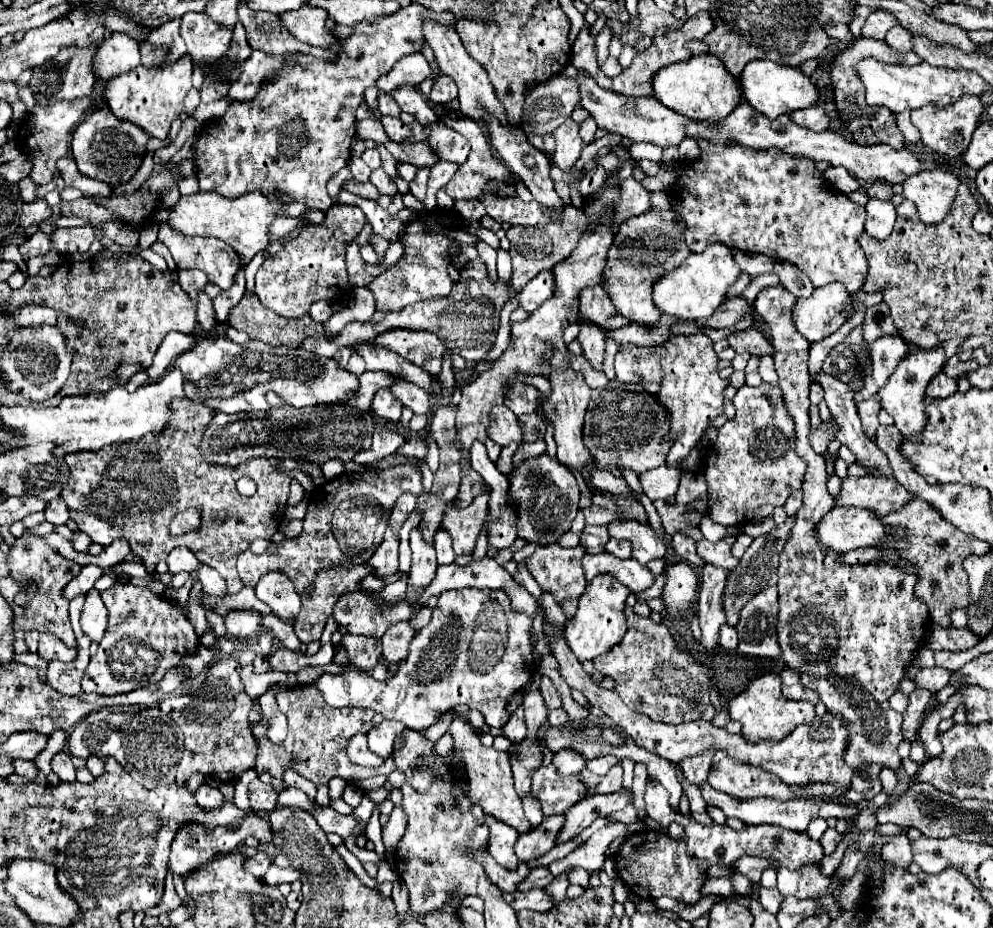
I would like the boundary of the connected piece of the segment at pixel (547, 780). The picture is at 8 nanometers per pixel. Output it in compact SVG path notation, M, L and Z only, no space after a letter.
M542 765L532 775L532 793L542 803L544 815L562 815L586 795L586 787L576 775L558 777L554 765Z

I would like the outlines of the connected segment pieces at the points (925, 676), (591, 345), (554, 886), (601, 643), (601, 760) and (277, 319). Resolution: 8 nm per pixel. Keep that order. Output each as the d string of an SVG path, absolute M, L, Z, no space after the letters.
M924 667L918 671L916 675L916 685L918 687L924 687L928 691L940 691L942 687L946 687L950 681L950 671L946 667Z
M580 319L576 323L580 325L580 333L576 339L582 347L584 357L592 363L596 371L602 371L602 359L604 359L604 347L606 347L604 331L594 323L584 323Z
M568 871L562 873L562 875L558 875L558 877L554 877L552 883L548 883L546 891L548 891L548 895L552 895L554 905L560 903L562 899L566 899L566 889L568 889L568 885L570 885L570 881L568 881Z
M598 575L592 579L592 583L586 587L584 595L578 599L578 609L572 621L568 621L564 629L564 639L570 645L572 653L580 663L586 659L596 659L598 655L604 655L622 641L626 633L626 617L624 617L624 601L628 597L628 587L624 587L620 581L616 581L612 575Z
M604 755L604 757L596 757L596 759L588 761L586 767L588 767L592 773L596 773L596 775L606 775L608 769L614 767L616 763L620 763L618 757L614 757L614 755Z
M246 293L240 299L240 303L230 309L228 325L238 329L238 331L246 331L250 339L260 339L260 341L264 341L272 347L280 347L280 345L298 347L308 337L332 337L324 331L324 323L316 323L310 315L304 315L304 317L298 317L298 319L284 319L284 317L276 315L274 311L266 309L256 295L246 295Z

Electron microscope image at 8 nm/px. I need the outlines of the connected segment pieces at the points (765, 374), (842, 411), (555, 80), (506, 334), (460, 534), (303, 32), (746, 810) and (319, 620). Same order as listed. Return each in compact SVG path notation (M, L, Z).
M760 355L760 375L762 375L762 381L770 383L770 385L776 385L778 383L778 375L774 371L774 361L770 355Z
M820 371L820 373L816 375L816 381L824 387L828 409L830 409L830 413L838 419L840 431L838 431L836 439L838 439L842 445L846 445L846 447L848 447L848 449L858 457L858 463L860 463L860 465L876 467L876 473L874 473L876 477L892 477L892 469L890 469L890 465L888 465L886 455L876 447L876 443L874 443L874 441L870 441L870 439L864 435L864 431L862 431L862 427L860 427L858 407L856 407L856 403L854 403L854 395L848 391L848 385L846 385L846 383L842 383L842 381L838 381L836 377L824 375L824 371Z
M554 75L546 83L538 85L524 101L520 129L528 137L546 135L558 129L558 125L562 125L578 105L578 83L584 77L586 75L566 79Z
M517 298L504 305L500 312L500 323L496 334L496 341L486 358L487 361L495 361L507 349L510 342L510 316L518 307Z
M480 495L472 501L470 507L450 507L444 515L442 527L450 533L454 539L454 553L456 555L470 555L476 547L478 535L486 521L486 509L488 509L488 497Z
M304 5L298 11L288 11L288 13L282 13L280 17L284 17L288 31L294 33L294 37L298 37L300 41L304 41L308 45L328 49L334 43L338 43L334 29L328 31L328 27L326 27L328 13L324 9L318 9L318 7L312 9L308 5Z
M704 783L700 787L702 791L702 797L706 799L708 805L716 805L720 807L728 817L736 817L748 825L762 825L762 823L768 823L768 825L778 825L778 827L784 827L784 829L790 829L790 831L806 831L810 821L820 817L820 819L828 819L828 817L840 817L840 819L852 819L860 813L860 805L838 805L834 801L826 801L826 803L814 803L814 801L806 801L806 799L796 799L796 801L774 801L774 799L738 799L738 797L732 797L732 795L726 795L726 793L720 793L720 791L714 791L708 783Z
M356 565L356 567L334 567L334 569L326 569L320 571L318 577L314 579L314 585L308 589L308 595L302 597L302 609L300 615L294 619L294 631L299 640L303 643L310 643L321 638L326 621L332 617L332 609L336 599L340 599L346 593L354 593L360 589L360 579L364 579L366 575L370 575L370 567L368 565Z

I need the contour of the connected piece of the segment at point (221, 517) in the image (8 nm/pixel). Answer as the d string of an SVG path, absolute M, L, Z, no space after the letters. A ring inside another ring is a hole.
M174 399L174 403L170 403L170 411L172 411L172 419L166 431L162 431L162 435L144 435L138 441L114 443L110 447L102 447L102 451L80 451L74 455L66 455L64 461L68 463L70 479L60 495L68 505L70 519L78 525L82 533L86 533L94 543L102 547L108 547L112 541L118 539L128 541L130 549L144 559L144 567L148 575L152 577L156 575L156 565L162 559L166 559L166 551L184 545L198 557L200 563L216 569L228 585L228 595L234 595L244 587L236 571L236 557L238 553L246 551L254 539L258 537L270 539L278 531L284 517L292 477L272 467L266 457L250 459L236 467L210 463L208 459L202 457L200 443L216 411L206 407L204 403L194 403L190 399ZM240 477L250 477L256 483L258 491L252 497L244 497L236 491L236 481ZM188 507L198 507L202 511L202 529L180 537L168 535L168 525L174 519L174 515Z

